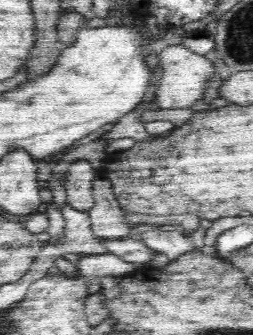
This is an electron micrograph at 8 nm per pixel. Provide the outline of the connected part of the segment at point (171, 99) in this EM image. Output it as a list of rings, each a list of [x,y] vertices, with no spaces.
[[[169,45],[158,53],[159,81],[155,84],[155,94],[152,98],[154,104],[163,110],[175,109],[177,112],[187,112],[192,104],[201,100],[204,86],[210,81],[210,78],[219,74],[216,67],[205,55],[193,53],[184,45]]]

